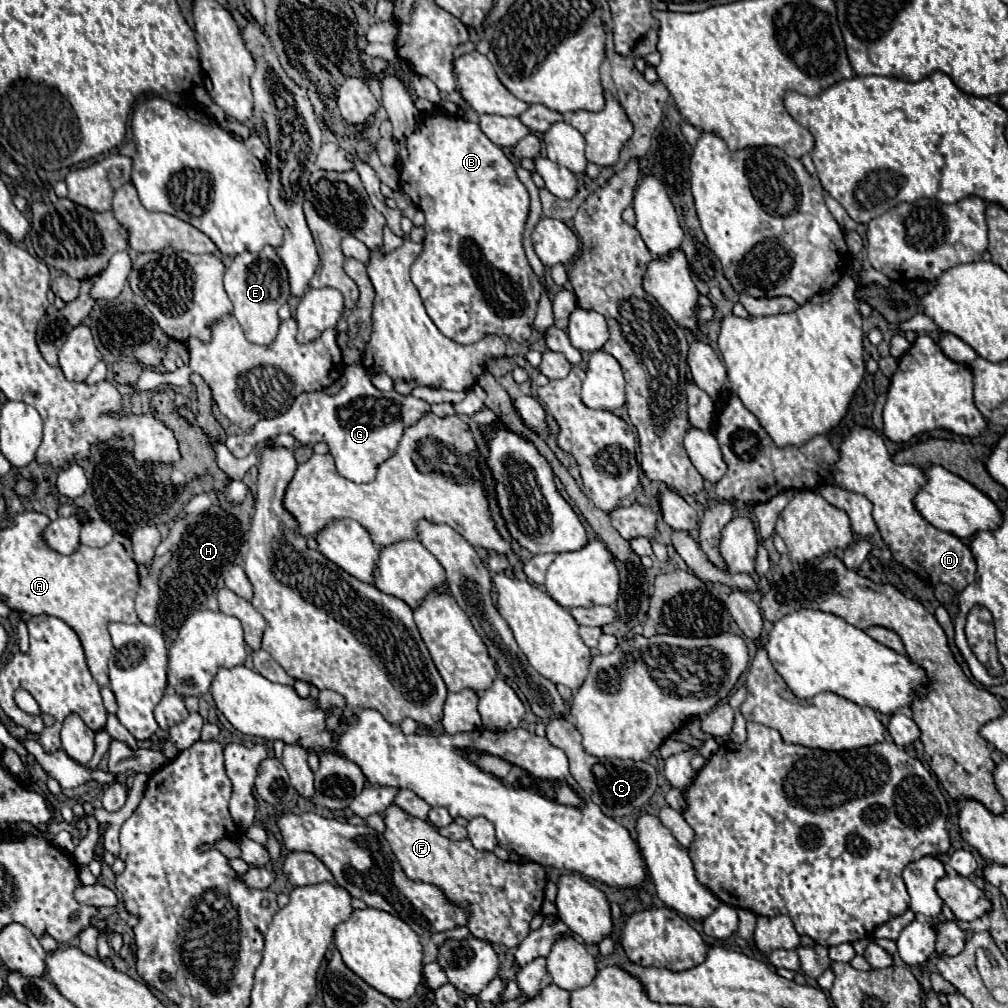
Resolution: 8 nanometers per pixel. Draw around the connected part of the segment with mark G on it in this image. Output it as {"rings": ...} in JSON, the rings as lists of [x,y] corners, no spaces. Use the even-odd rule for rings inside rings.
{"rings":[[[347,366],[345,370],[347,384],[333,396],[327,392],[303,392],[295,398],[291,408],[285,414],[275,418],[259,420],[251,432],[243,432],[239,436],[227,436],[227,448],[233,456],[245,458],[255,444],[261,444],[277,434],[293,434],[301,444],[313,446],[317,442],[327,442],[331,456],[335,458],[337,472],[353,480],[357,484],[371,482],[377,474],[377,464],[387,460],[391,452],[397,448],[401,434],[407,426],[415,424],[425,412],[429,412],[429,404],[413,398],[401,396],[399,392],[381,392],[373,386],[369,372],[363,366]]]}

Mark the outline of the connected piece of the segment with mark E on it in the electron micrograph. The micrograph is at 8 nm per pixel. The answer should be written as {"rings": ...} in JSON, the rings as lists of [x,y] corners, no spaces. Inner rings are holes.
{"rings":[[[265,246],[261,252],[237,254],[225,270],[225,292],[233,302],[233,316],[241,324],[245,336],[253,344],[271,344],[279,330],[279,308],[289,300],[289,276],[275,248]]]}

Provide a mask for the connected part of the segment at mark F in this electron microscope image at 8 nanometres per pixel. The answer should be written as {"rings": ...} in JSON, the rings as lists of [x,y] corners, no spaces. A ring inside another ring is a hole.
{"rings":[[[389,804],[381,814],[385,822],[385,840],[389,842],[403,872],[421,882],[435,884],[445,896],[457,904],[469,904],[469,930],[475,938],[491,944],[517,948],[531,932],[529,922],[541,910],[545,900],[545,870],[537,862],[505,862],[493,852],[481,852],[469,840],[449,840],[439,834],[427,820],[419,820],[401,812],[397,804]]]}

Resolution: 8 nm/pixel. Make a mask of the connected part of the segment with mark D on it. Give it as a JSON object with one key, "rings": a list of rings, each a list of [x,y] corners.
{"rings":[[[853,426],[839,446],[839,460],[829,468],[835,482],[851,492],[863,494],[873,504],[873,520],[881,532],[881,538],[889,546],[893,558],[913,570],[929,584],[945,582],[953,590],[961,592],[975,580],[975,558],[969,546],[957,536],[933,528],[921,518],[913,506],[913,496],[925,484],[925,474],[917,466],[895,464],[883,438],[863,426]]]}

